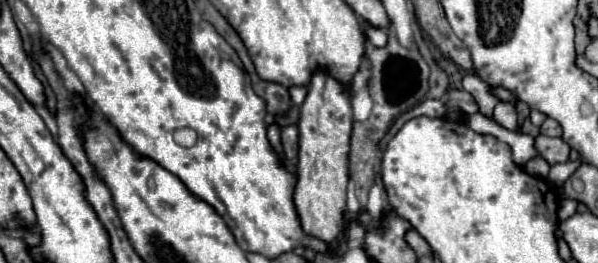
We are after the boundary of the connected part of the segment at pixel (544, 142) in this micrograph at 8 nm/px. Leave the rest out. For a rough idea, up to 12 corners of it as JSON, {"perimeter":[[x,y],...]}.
{"perimeter":[[547,135],[535,137],[535,147],[551,165],[569,159],[569,145]]}

